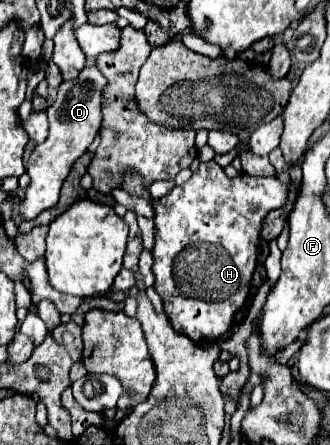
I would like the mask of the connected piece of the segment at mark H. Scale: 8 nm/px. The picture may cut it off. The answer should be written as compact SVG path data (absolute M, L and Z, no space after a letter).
M216 161L200 163L200 169L190 177L182 187L174 187L166 197L154 199L142 183L142 175L132 169L124 171L122 189L134 197L144 197L154 207L154 225L156 225L156 241L154 241L154 265L152 273L156 277L154 289L164 299L166 313L170 315L172 327L190 337L196 343L214 341L222 337L232 321L234 313L244 305L252 273L258 261L258 245L260 245L260 227L264 217L272 211L284 207L288 203L288 187L282 185L276 177L250 177L246 173L238 177L228 177L224 169Z

